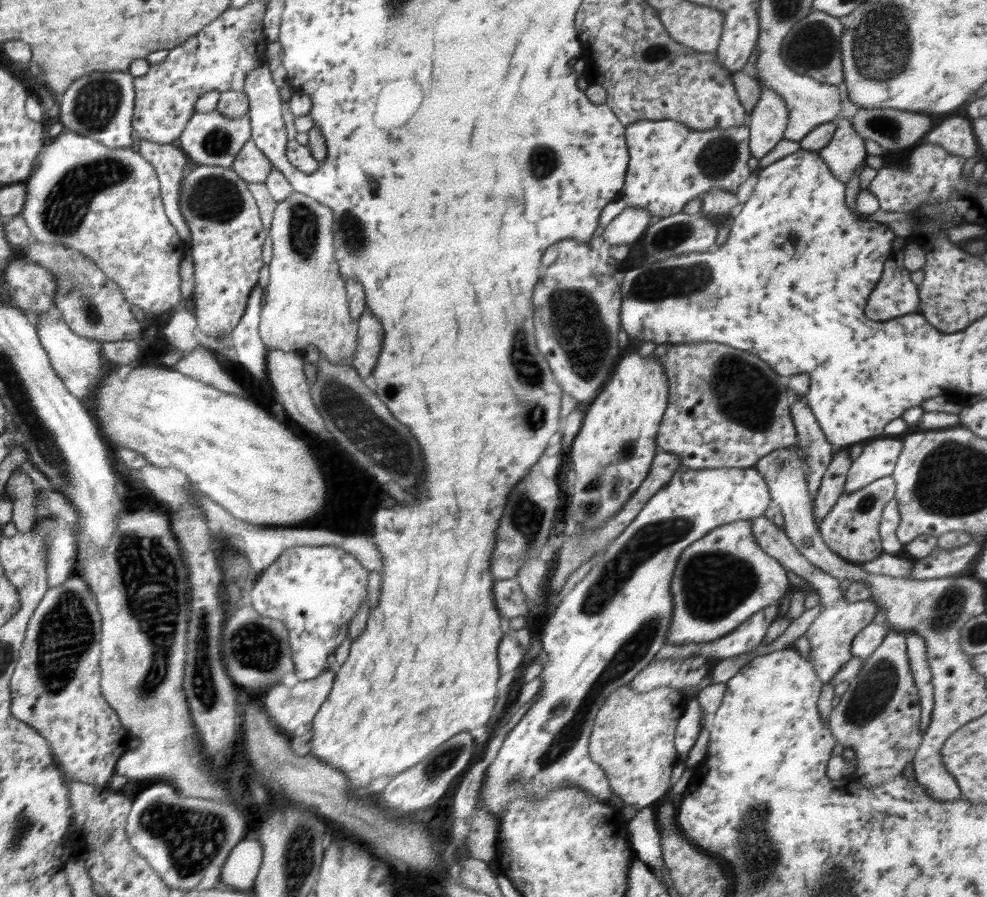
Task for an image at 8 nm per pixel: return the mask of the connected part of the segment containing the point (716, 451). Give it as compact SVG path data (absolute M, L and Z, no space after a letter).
M718 343L702 344L680 344L673 346L664 355L663 365L665 366L664 374L668 376L668 400L667 407L664 411L658 434L656 435L656 445L659 452L666 452L678 455L681 465L677 468L678 473L687 470L696 470L697 468L750 468L754 467L756 461L764 458L770 452L780 448L797 447L797 432L791 417L790 407L796 396L794 392L783 385L783 379L778 377L764 361L750 352L739 350L738 348L728 347Z

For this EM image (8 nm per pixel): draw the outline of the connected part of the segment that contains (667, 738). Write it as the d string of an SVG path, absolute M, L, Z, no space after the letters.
M628 682L617 688L599 707L590 735L589 755L592 762L604 770L611 792L620 797L625 807L631 809L632 813L645 807L652 807L654 803L671 791L672 768L680 762L676 758L676 749L674 748L676 725L690 700L692 697L688 699L682 689L670 686L660 686L650 692L638 694L635 690L631 690Z

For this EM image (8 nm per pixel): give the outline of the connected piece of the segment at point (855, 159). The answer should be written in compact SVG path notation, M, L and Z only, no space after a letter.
M838 116L832 140L817 151L828 165L832 176L846 184L856 169L867 158L864 138L856 132L846 117Z

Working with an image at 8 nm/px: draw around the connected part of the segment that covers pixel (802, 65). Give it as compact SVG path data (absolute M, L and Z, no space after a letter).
M813 10L801 18L783 38L780 58L796 74L809 76L822 84L841 85L843 82L843 60L840 39L843 36L843 24L840 19L828 13Z

